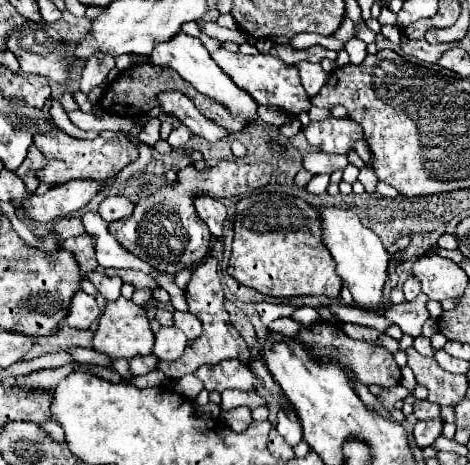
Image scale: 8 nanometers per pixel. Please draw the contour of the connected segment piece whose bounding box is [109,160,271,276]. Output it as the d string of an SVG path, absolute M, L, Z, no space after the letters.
M223 160L219 166L209 170L195 170L193 166L185 166L179 170L179 178L173 184L163 184L153 194L141 198L135 204L133 216L125 220L117 220L109 224L111 236L131 254L139 256L153 268L159 268L167 274L177 274L185 268L191 268L199 260L207 256L211 232L203 220L199 220L197 210L193 206L197 196L213 196L213 198L227 198L227 196L241 196L265 186L271 178L269 164L245 164L245 162L231 162Z

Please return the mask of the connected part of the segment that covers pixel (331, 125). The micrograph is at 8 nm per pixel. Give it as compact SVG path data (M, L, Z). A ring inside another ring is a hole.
M329 116L319 122L309 122L309 126L301 128L307 142L323 152L345 154L349 152L359 140L365 138L363 126L351 118L335 118Z

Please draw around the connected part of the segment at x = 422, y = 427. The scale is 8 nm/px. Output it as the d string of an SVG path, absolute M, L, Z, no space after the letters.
M427 420L427 422L417 422L413 430L413 440L419 448L427 448L433 444L435 438L441 436L441 426L443 420Z

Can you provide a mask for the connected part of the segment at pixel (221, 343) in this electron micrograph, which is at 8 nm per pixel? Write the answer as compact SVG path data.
M209 256L199 268L195 268L191 272L191 280L185 288L185 294L187 294L187 304L189 304L189 312L195 314L201 322L203 322L203 334L193 340L193 342L187 342L187 348L185 348L185 354L175 360L175 362L165 362L165 360L159 360L157 362L157 368L167 376L167 378L173 378L173 380L179 380L187 374L193 374L199 366L203 364L219 364L219 360L227 360L227 358L239 358L241 362L245 364L251 364L251 352L249 352L249 346L245 344L245 340L239 336L239 332L227 322L227 312L223 308L223 302L225 302L225 294L223 294L223 286L221 286L221 280L219 280L219 272L217 272L217 258L215 256Z

